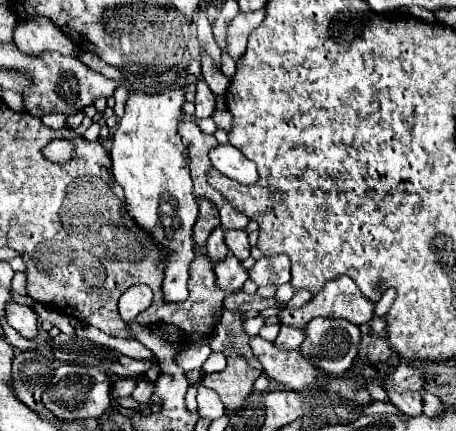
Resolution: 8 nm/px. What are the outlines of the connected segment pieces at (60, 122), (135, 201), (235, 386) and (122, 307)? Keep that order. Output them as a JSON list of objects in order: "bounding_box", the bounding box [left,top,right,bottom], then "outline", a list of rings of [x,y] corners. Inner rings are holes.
[{"bounding_box":[41,113,67,130],"outline":[[[61,113],[49,114],[41,117],[41,120],[45,126],[58,130],[66,126],[67,115]]]},{"bounding_box":[111,78,199,302],"outline":[[[189,78],[181,84],[165,86],[155,92],[129,92],[125,102],[125,114],[117,122],[111,138],[113,176],[125,190],[125,202],[129,214],[145,230],[153,234],[153,240],[171,252],[165,266],[163,292],[165,300],[181,302],[189,296],[187,278],[189,264],[193,260],[193,224],[199,214],[197,200],[193,196],[193,182],[189,174],[189,154],[181,142],[179,124],[183,120],[183,104]]]},{"bounding_box":[203,308,263,408],"outline":[[[225,308],[223,310],[223,318],[221,322],[215,326],[213,334],[211,334],[211,342],[209,342],[209,348],[213,352],[223,352],[225,358],[227,358],[227,368],[223,372],[217,372],[217,374],[209,374],[203,378],[203,386],[205,388],[211,388],[219,394],[221,402],[225,404],[225,408],[241,408],[247,400],[247,396],[253,392],[253,384],[255,380],[259,378],[259,374],[263,372],[259,360],[253,356],[251,352],[251,346],[249,346],[249,340],[251,336],[243,330],[243,324],[245,324],[245,312],[243,310],[229,310]]]},{"bounding_box":[119,284,153,324],"outline":[[[137,284],[131,290],[127,290],[119,300],[119,314],[131,324],[131,320],[137,314],[141,314],[141,310],[147,310],[151,302],[153,302],[153,292],[145,284]]]}]

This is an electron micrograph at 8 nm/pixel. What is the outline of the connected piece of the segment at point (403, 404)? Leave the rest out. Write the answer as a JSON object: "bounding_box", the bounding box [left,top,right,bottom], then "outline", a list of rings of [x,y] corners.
{"bounding_box":[389,390,423,414],"outline":[[[389,390],[389,400],[403,412],[403,414],[421,414],[423,412],[423,398],[421,392],[395,392]]]}

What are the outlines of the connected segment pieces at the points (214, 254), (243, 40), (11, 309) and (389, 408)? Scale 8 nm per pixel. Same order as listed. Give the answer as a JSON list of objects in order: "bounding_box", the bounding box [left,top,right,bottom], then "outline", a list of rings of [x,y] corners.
[{"bounding_box":[205,226,229,262],"outline":[[[217,226],[213,230],[213,234],[207,238],[207,246],[205,246],[205,252],[209,254],[209,258],[213,262],[219,262],[221,258],[225,258],[225,254],[229,252],[227,244],[225,244],[225,230],[223,226]]]},{"bounding_box":[227,12,265,60],"outline":[[[239,12],[228,27],[227,54],[239,60],[247,46],[249,28],[259,27],[265,19],[265,12]]]},{"bounding_box":[5,302,39,340],"outline":[[[9,302],[7,308],[5,308],[5,312],[7,312],[9,326],[13,326],[27,340],[35,338],[39,326],[37,326],[37,314],[35,314],[33,308],[21,306],[17,302]]]},{"bounding_box":[363,402,399,414],"outline":[[[371,402],[369,406],[365,406],[363,414],[395,414],[399,412],[391,402]]]}]

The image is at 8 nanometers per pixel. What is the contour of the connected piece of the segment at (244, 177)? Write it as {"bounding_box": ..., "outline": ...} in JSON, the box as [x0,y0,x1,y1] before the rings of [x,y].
{"bounding_box":[209,144,259,184],"outline":[[[219,144],[209,152],[213,168],[217,168],[227,178],[237,180],[239,184],[255,184],[259,180],[259,172],[255,162],[245,158],[235,146]]]}

